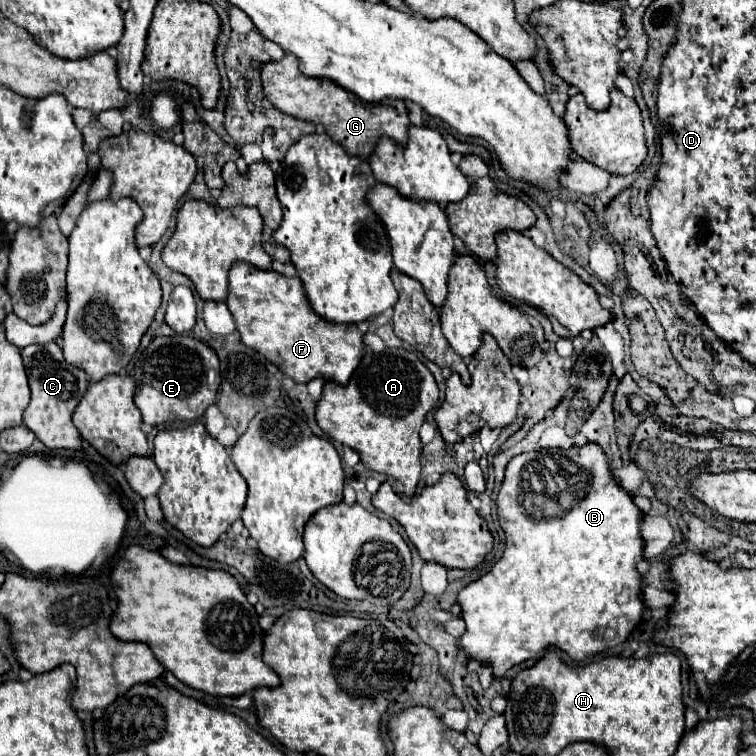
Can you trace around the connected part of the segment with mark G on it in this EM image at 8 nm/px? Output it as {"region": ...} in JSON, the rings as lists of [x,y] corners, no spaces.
{"region":[[[286,54],[282,60],[262,64],[262,88],[264,98],[274,104],[274,108],[288,116],[296,116],[298,120],[322,124],[326,134],[342,144],[342,148],[346,148],[346,152],[352,156],[370,156],[376,148],[376,142],[384,134],[394,138],[398,144],[408,140],[410,120],[402,102],[368,104],[352,92],[338,88],[338,84],[332,84],[332,80],[320,80],[302,74],[298,70],[298,60],[292,54]]]}

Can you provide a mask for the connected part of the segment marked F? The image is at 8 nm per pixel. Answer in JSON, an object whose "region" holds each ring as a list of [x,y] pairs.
{"region":[[[236,262],[228,276],[226,306],[232,312],[242,344],[266,356],[268,362],[276,364],[280,372],[290,376],[296,384],[306,384],[312,378],[348,384],[364,354],[364,334],[358,326],[334,324],[320,318],[310,308],[304,286],[298,278]]]}

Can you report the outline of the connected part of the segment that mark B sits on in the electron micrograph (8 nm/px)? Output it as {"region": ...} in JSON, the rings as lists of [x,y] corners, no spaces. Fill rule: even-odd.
{"region":[[[586,444],[580,448],[572,446],[570,450],[546,448],[546,450],[536,450],[536,452],[514,456],[506,466],[506,474],[504,474],[504,482],[502,482],[502,488],[500,488],[498,498],[496,498],[496,506],[498,506],[498,522],[506,534],[506,548],[504,548],[502,558],[492,566],[492,570],[488,574],[484,574],[482,578],[478,578],[476,582],[468,584],[464,590],[458,592],[458,604],[462,608],[460,616],[466,622],[466,632],[460,638],[460,650],[470,660],[492,666],[494,678],[504,678],[504,674],[512,666],[522,664],[526,660],[532,660],[550,648],[558,648],[558,650],[566,652],[572,660],[582,662],[584,658],[590,658],[598,652],[604,652],[608,648],[614,648],[614,646],[626,642],[630,632],[640,624],[644,610],[646,610],[644,604],[640,602],[640,590],[642,590],[640,572],[634,568],[634,564],[644,558],[644,540],[640,538],[642,512],[632,502],[630,494],[624,492],[614,482],[602,448],[598,444]]]}

